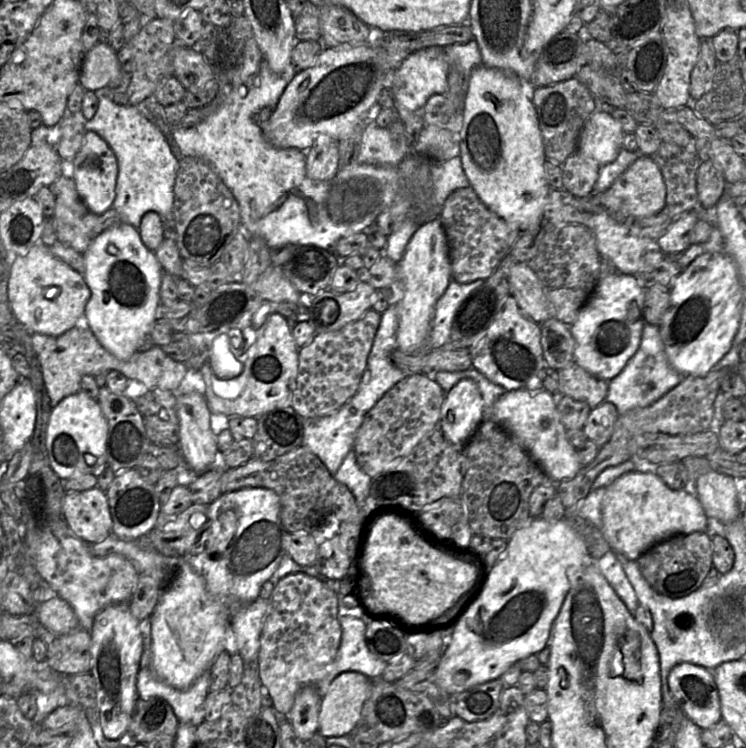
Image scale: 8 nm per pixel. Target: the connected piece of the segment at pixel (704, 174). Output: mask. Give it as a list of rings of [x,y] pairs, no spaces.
[[[710,160],[702,162],[697,172],[697,194],[704,208],[713,208],[721,199],[726,181],[720,169]]]

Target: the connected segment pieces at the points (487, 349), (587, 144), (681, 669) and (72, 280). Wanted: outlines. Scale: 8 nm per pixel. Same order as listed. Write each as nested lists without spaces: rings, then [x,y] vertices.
[[[510,295],[496,315],[486,335],[470,349],[472,366],[493,383],[499,384],[507,391],[516,389],[540,390],[545,376],[545,359],[541,344],[542,327],[527,317],[519,307],[516,299]]]
[[[596,111],[581,132],[578,150],[600,166],[613,162],[623,148],[624,131],[612,115]]]
[[[679,663],[669,672],[668,686],[686,717],[702,730],[722,719],[713,670],[691,663]]]
[[[34,245],[25,255],[16,256],[8,279],[8,304],[14,320],[29,333],[59,336],[84,319],[90,290],[84,277],[56,258],[49,246]]]

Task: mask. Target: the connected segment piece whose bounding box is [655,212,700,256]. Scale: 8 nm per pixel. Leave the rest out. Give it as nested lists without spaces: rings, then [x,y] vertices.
[[[694,212],[675,217],[668,230],[655,241],[656,247],[667,255],[679,256],[691,245],[691,232],[699,220]]]

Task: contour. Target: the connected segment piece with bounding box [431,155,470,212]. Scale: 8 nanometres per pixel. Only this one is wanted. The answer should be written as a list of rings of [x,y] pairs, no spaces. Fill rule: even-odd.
[[[460,155],[443,163],[432,164],[431,177],[435,200],[441,212],[445,201],[451,193],[470,186]]]

